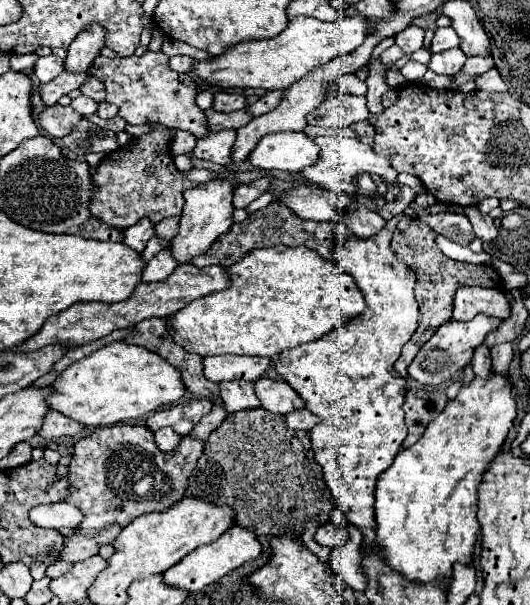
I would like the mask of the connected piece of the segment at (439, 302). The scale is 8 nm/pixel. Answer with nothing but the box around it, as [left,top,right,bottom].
[391,220,501,378]

